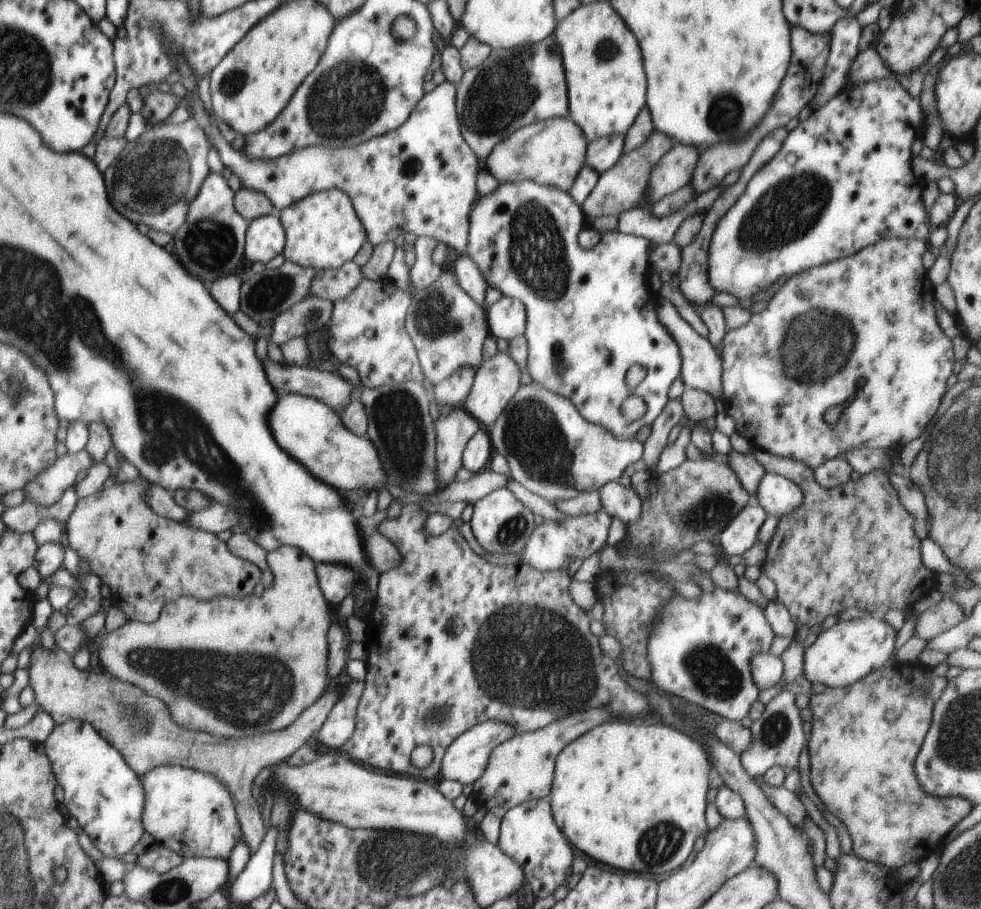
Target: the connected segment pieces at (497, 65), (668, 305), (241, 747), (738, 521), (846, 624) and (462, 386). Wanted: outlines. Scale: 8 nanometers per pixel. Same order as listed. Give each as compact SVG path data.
M553 34L539 43L507 51L491 49L490 54L478 66L464 71L457 84L457 117L461 135L483 163L496 144L519 128L539 120L568 117L570 109L567 92L561 50Z
M659 296L653 303L658 303L656 308L658 320L660 324L664 324L664 328L668 328L668 332L672 334L672 338L678 342L680 346L680 356L682 356L681 380L685 387L690 389L702 390L710 396L722 401L722 372L723 361L719 356L719 352L708 341L707 337L700 336L695 332L690 324L687 324L681 315L676 311L673 304L666 298Z
M59 647L54 650L34 648L30 654L28 675L29 684L36 696L35 703L55 724L64 724L70 719L90 723L102 738L122 752L125 762L138 777L150 772L154 766L168 764L186 766L187 769L202 771L216 776L218 780L224 780L228 792L232 792L232 800L236 800L236 814L250 854L258 850L268 832L262 808L252 796L254 779L263 768L286 762L312 736L316 737L343 692L341 682L332 685L330 690L320 696L311 708L306 708L288 728L248 738L228 739L224 736L208 736L208 732L200 734L181 728L162 700L150 696L134 684L117 680L107 671L79 670L74 665L73 658Z
M751 501L736 518L722 530L719 542L723 547L723 552L730 556L742 556L758 539L758 532L764 525L767 518L764 508Z
M870 613L864 614L861 618L854 618L854 620L838 621L832 628L820 633L810 648L805 648L802 668L804 676L812 684L823 684L828 688L852 686L858 680L864 679L864 676L868 676L870 672L883 668L895 660L896 637L897 631L888 622Z
M460 368L452 376L448 376L434 386L431 393L433 400L438 405L448 405L452 408L462 407L470 393L475 372L472 368Z

